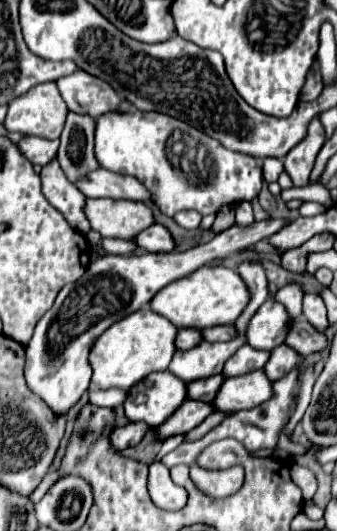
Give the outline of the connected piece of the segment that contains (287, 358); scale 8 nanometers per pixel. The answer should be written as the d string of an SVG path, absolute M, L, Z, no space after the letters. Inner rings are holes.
M282 344L282 346L278 346L278 348L272 350L270 360L264 366L264 372L266 372L266 376L270 380L276 382L276 380L284 378L290 370L300 368L300 364L302 364L302 356L294 354L294 350L290 350L290 346Z

